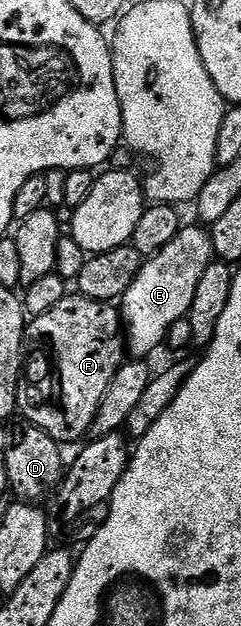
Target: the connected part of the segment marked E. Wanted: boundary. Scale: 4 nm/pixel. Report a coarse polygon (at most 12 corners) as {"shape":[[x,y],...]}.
{"shape":[[182,225],[119,299],[134,359],[165,346],[215,260],[209,230]]}

